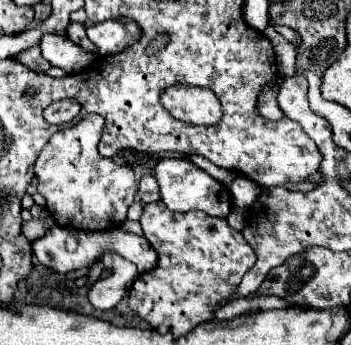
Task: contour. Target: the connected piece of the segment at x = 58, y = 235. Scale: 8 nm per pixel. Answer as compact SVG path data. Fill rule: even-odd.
M55 225L41 239L33 241L33 253L41 265L45 265L57 273L69 273L69 271L75 271L81 267L91 267L105 253L117 253L117 255L129 259L131 263L137 265L139 273L151 271L157 263L157 255L155 255L155 249L151 247L151 243L147 243L147 239L141 235L123 231L121 227L109 229L109 231L87 233L87 231L77 231L77 229L67 229L67 227Z

